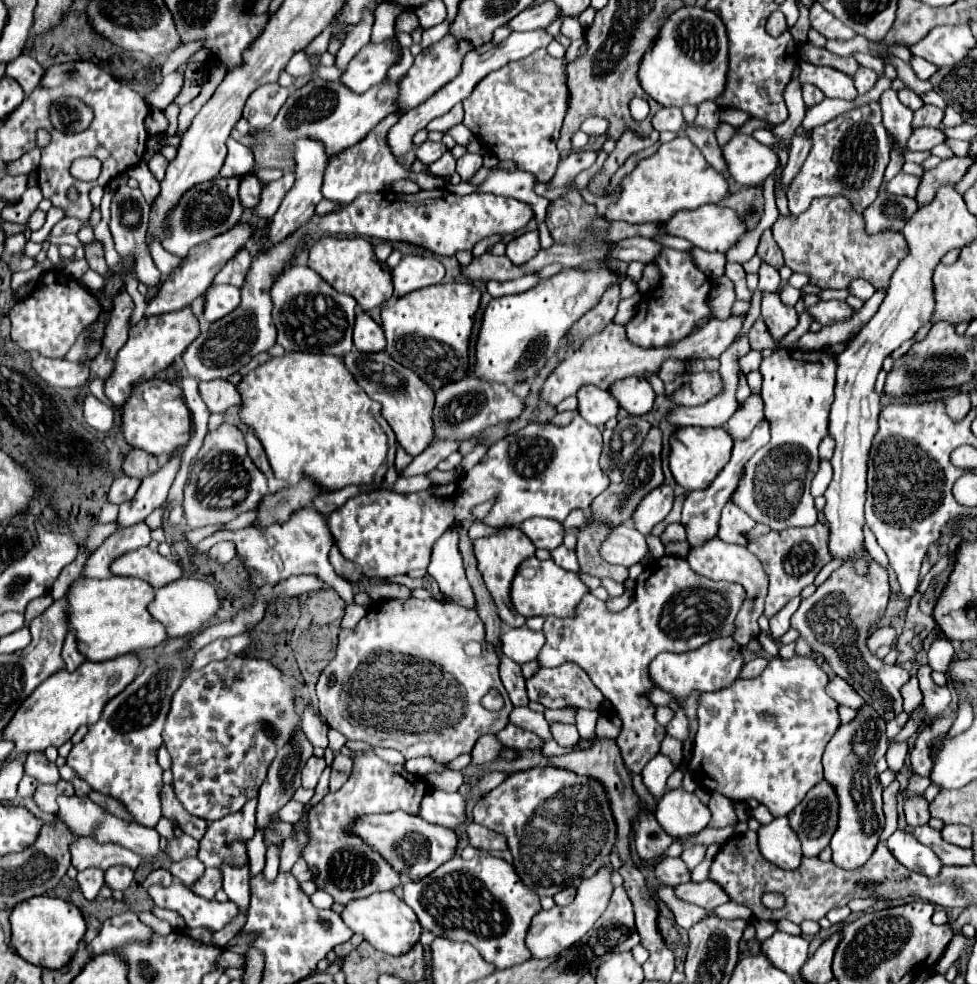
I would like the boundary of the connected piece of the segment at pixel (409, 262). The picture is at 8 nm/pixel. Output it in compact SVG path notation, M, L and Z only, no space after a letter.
M406 255L392 271L394 297L400 299L416 289L440 283L444 277L444 265L430 255Z

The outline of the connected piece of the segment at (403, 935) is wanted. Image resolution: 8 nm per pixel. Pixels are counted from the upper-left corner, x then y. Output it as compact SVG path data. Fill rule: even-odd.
M382 891L362 899L352 899L344 907L342 919L354 933L364 935L364 939L374 949L388 955L404 955L420 939L422 933L422 925L418 923L414 911L410 911L410 907L406 907L406 903L394 891Z

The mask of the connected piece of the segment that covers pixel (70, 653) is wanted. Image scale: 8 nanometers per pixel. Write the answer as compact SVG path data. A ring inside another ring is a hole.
M66 635L64 639L64 647L62 647L62 659L66 663L66 671L74 671L78 665L82 665L82 661L86 657L80 655L80 651L76 649L76 643L74 643L74 635Z

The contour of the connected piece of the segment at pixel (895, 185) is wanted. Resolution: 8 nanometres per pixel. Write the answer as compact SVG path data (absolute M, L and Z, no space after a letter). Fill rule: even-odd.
M898 173L886 187L886 191L894 193L894 195L906 195L906 197L916 197L918 193L918 185L920 185L920 177L916 175L906 175L906 173Z

